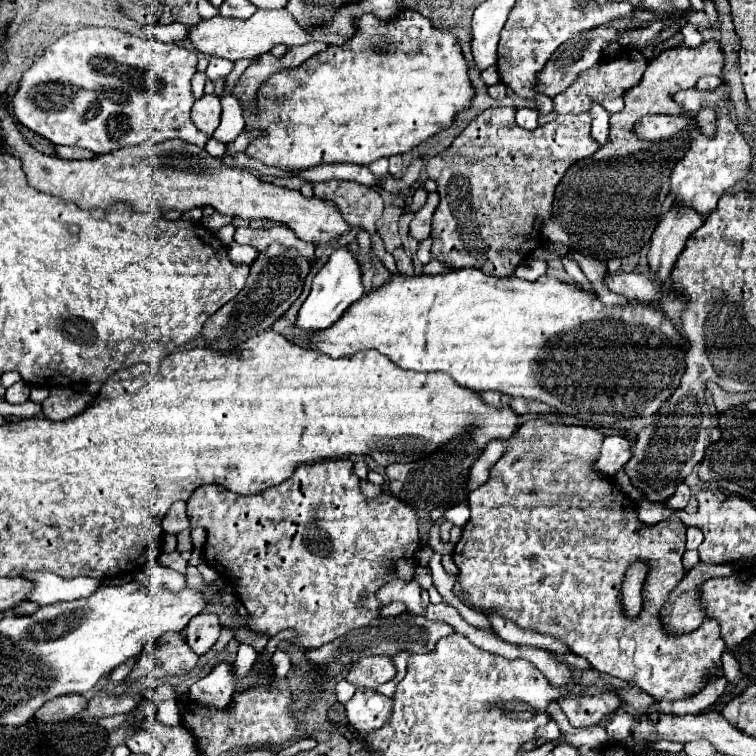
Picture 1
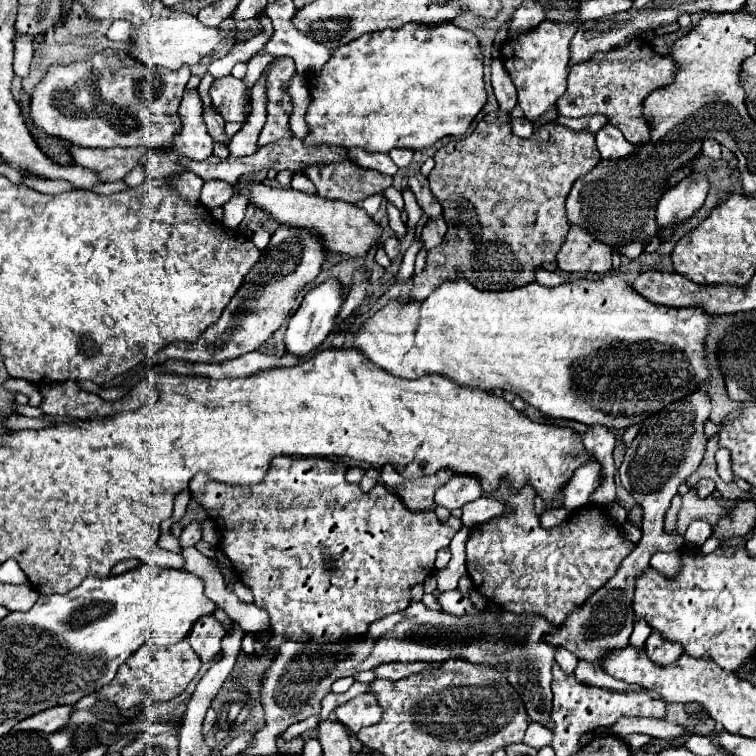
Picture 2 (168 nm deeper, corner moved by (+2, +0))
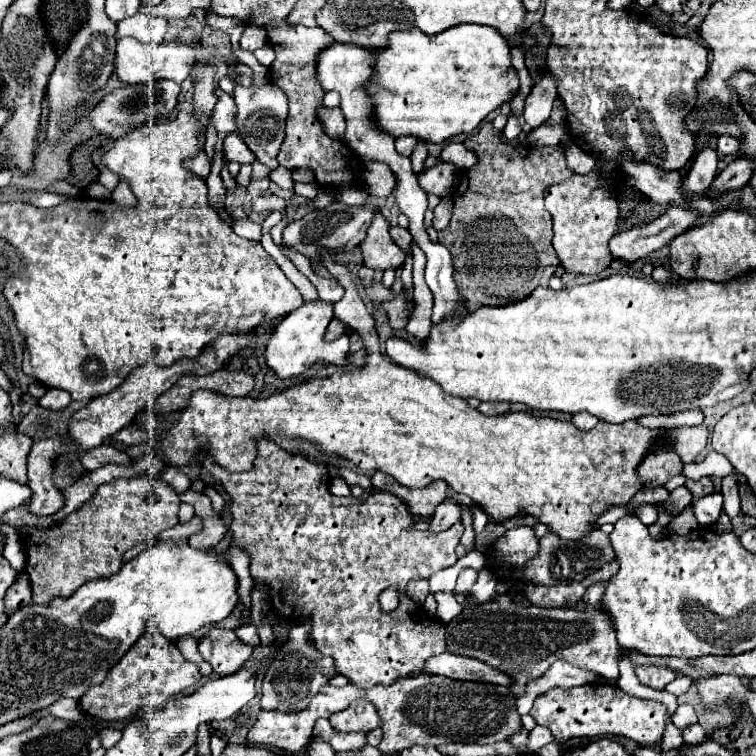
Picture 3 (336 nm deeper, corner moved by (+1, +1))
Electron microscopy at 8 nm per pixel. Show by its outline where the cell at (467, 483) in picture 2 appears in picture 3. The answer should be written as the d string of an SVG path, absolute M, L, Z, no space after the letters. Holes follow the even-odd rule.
M447 497L445 501L441 501L435 509L435 515L431 519L431 527L429 531L445 531L449 529L453 523L457 523L461 519L461 503L457 503L453 497Z

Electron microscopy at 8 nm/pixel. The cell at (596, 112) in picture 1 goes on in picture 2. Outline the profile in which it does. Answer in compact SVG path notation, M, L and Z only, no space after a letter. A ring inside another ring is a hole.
M606 124L598 134L596 134L596 144L604 160L620 160L636 154L636 146L630 144L622 132L610 124Z

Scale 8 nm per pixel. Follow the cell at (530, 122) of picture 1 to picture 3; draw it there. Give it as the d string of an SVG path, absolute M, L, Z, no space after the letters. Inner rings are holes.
M509 115L509 121L507 121L503 133L505 133L505 137L507 137L509 141L515 141L515 139L519 137L519 133L521 133L521 125L519 125L519 119L517 119L515 115Z

